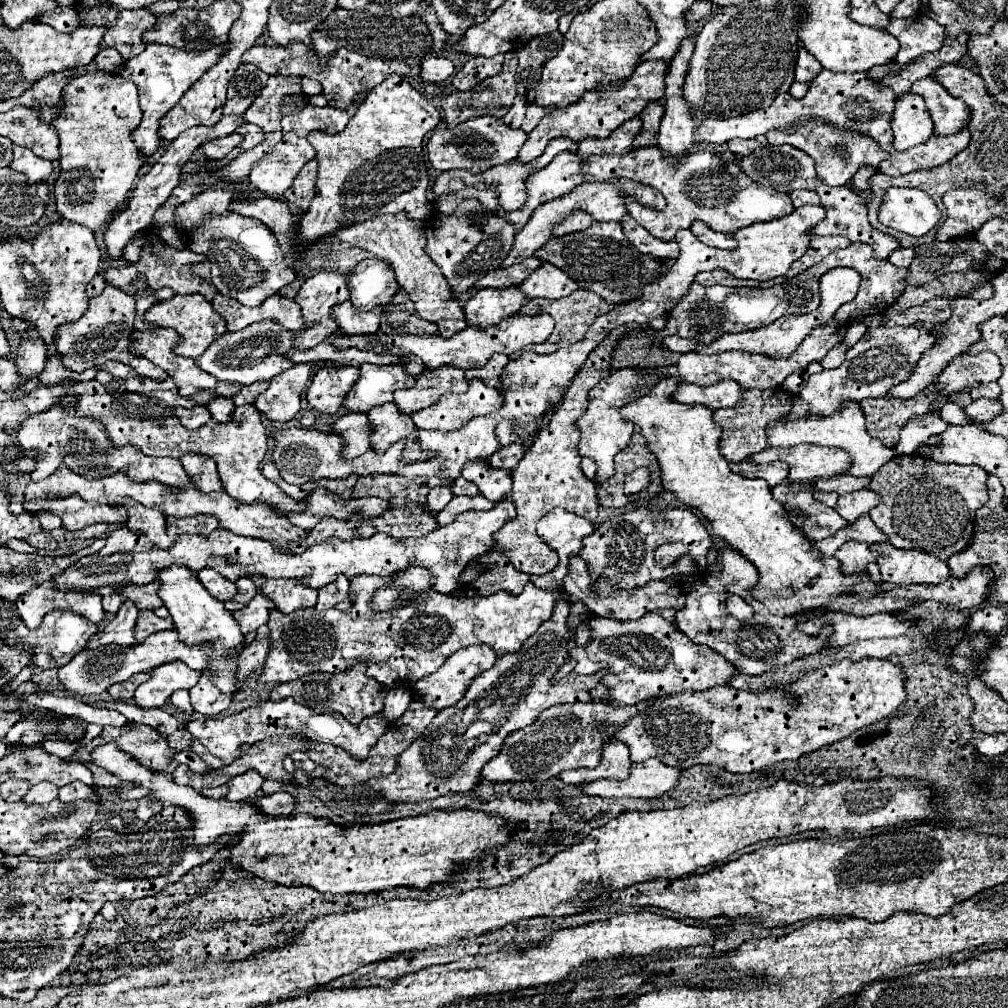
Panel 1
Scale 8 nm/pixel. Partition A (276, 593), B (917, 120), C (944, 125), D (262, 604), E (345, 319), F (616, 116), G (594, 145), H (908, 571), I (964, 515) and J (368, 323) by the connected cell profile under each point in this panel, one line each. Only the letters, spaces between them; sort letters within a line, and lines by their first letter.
A
B
C
D
E J
F
G
H
I

